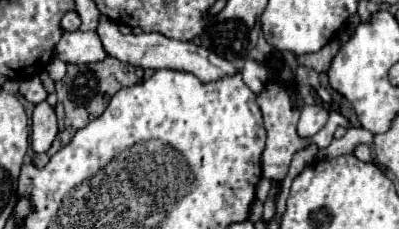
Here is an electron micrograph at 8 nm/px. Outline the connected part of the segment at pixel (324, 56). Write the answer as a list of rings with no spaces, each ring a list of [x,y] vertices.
[[[330,41],[326,47],[322,47],[318,53],[308,53],[308,55],[300,55],[296,57],[298,65],[304,65],[304,67],[310,67],[318,73],[328,73],[330,69],[330,63],[334,59],[334,55],[340,51],[340,43],[338,41]]]

